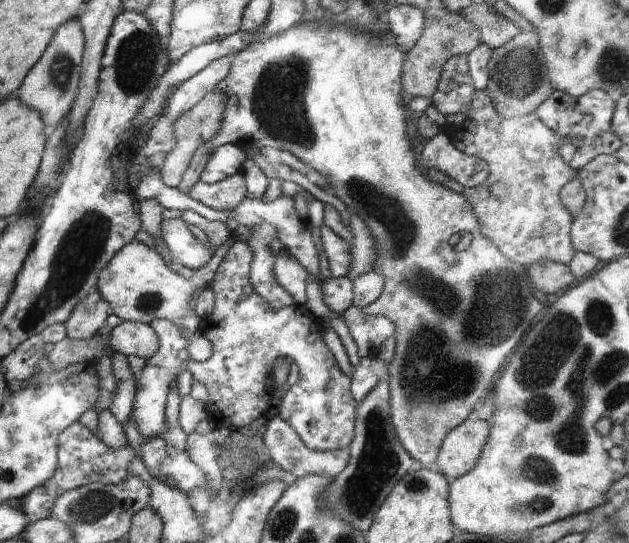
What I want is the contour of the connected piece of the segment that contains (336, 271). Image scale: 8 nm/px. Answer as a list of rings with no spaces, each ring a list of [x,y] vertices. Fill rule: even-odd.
[[[298,22],[291,26],[286,31],[280,31],[274,37],[268,39],[260,39],[260,41],[252,41],[250,45],[246,45],[242,51],[238,51],[230,63],[230,71],[222,82],[216,85],[215,91],[220,91],[226,95],[226,105],[224,105],[224,113],[222,113],[222,123],[218,133],[212,137],[210,141],[202,143],[202,147],[198,147],[198,151],[194,153],[188,169],[182,177],[182,181],[178,183],[176,189],[184,195],[190,193],[190,189],[194,183],[200,181],[202,171],[211,159],[212,153],[225,144],[236,145],[239,149],[247,151],[254,151],[262,149],[262,147],[272,147],[279,151],[288,151],[295,157],[300,159],[302,163],[309,168],[307,179],[319,186],[324,187],[326,191],[336,195],[340,198],[342,203],[346,206],[351,213],[349,220],[349,229],[352,231],[352,240],[347,242],[342,240],[332,229],[322,224],[316,231],[316,238],[321,249],[326,253],[329,263],[329,273],[332,277],[353,276],[354,274],[365,274],[366,272],[380,273],[384,277],[384,288],[382,294],[374,303],[364,307],[361,311],[366,315],[383,315],[384,318],[390,319],[395,326],[395,336],[389,337],[379,348],[380,352],[376,357],[364,357],[360,359],[360,363],[353,367],[347,357],[347,351],[341,343],[340,337],[335,333],[334,329],[328,327],[324,329],[322,334],[322,341],[324,345],[330,349],[330,353],[334,355],[335,361],[338,363],[340,371],[345,375],[351,377],[350,391],[352,398],[360,403],[364,397],[376,387],[376,385],[383,379],[387,378],[389,381],[389,405],[390,417],[400,440],[401,445],[406,449],[406,452],[414,460],[419,461],[422,467],[434,468],[438,453],[441,449],[442,443],[446,435],[458,427],[463,422],[466,422],[466,417],[478,408],[478,405],[484,404],[486,393],[490,393],[490,389],[494,389],[496,379],[500,377],[504,363],[510,355],[510,351],[514,349],[514,345],[522,339],[522,335],[526,333],[526,329],[530,327],[532,319],[545,310],[542,303],[535,298],[533,288],[527,278],[526,267],[506,259],[502,255],[502,251],[498,245],[486,235],[482,233],[485,230],[482,223],[478,221],[474,207],[470,205],[470,201],[463,197],[461,194],[447,189],[430,181],[425,174],[418,161],[416,155],[412,152],[410,141],[405,137],[406,133],[406,110],[407,107],[403,104],[402,100],[402,67],[404,67],[405,55],[398,49],[395,36],[390,32],[381,33],[360,33],[354,29],[346,29],[342,23],[339,25],[330,25],[330,23],[322,23],[318,27],[312,27],[310,23]],[[396,297],[402,297],[402,301],[408,301],[408,307],[414,305],[414,311],[406,309],[404,305],[398,305],[396,309]]]

